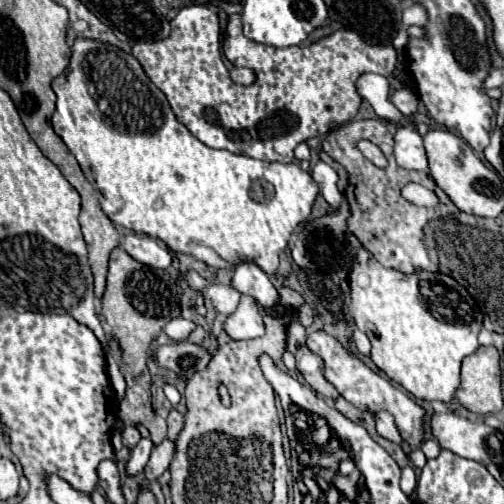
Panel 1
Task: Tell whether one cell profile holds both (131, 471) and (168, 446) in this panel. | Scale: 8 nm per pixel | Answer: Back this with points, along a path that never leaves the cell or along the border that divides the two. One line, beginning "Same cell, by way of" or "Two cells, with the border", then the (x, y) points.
Two cells, with the border (143, 473), (144, 467), (146, 467), (146, 465), (148, 464), (152, 449), (155, 446)

